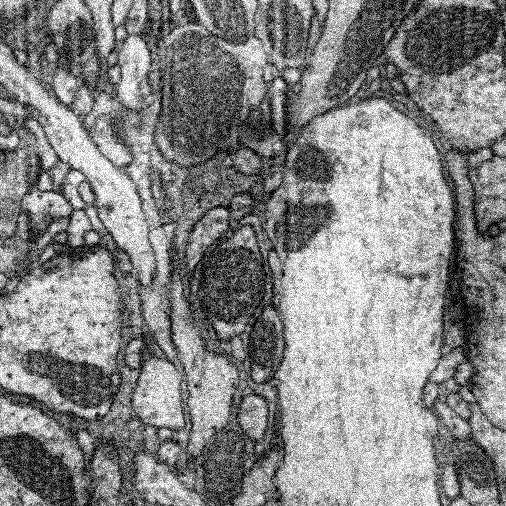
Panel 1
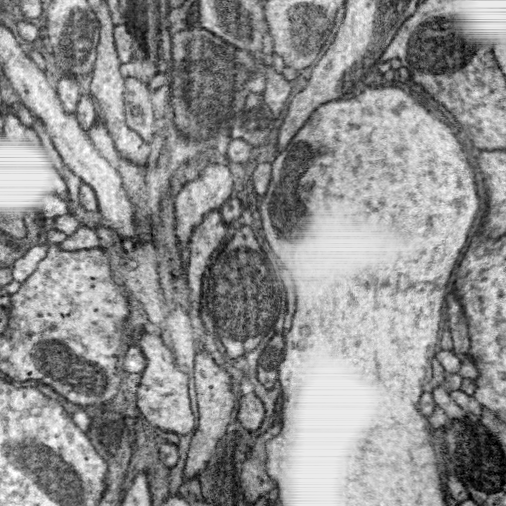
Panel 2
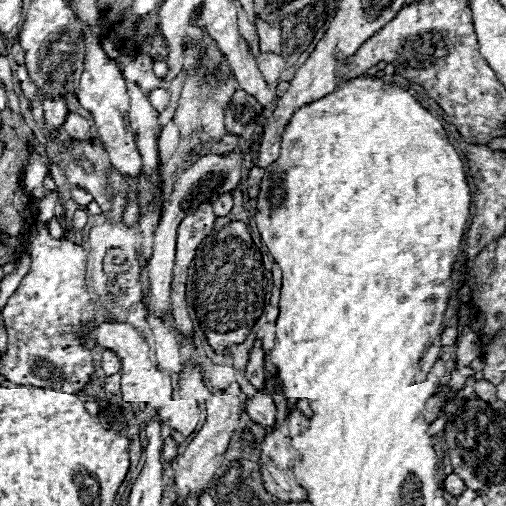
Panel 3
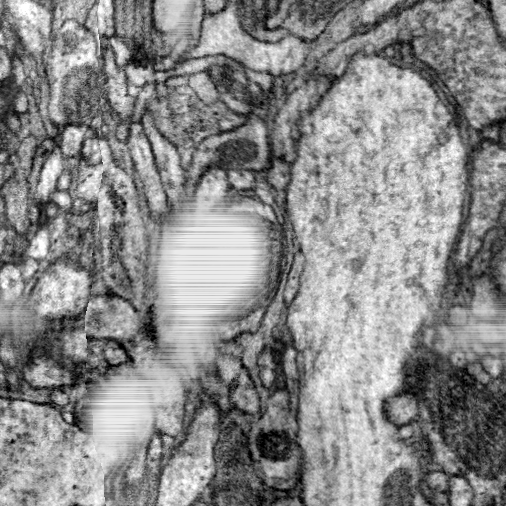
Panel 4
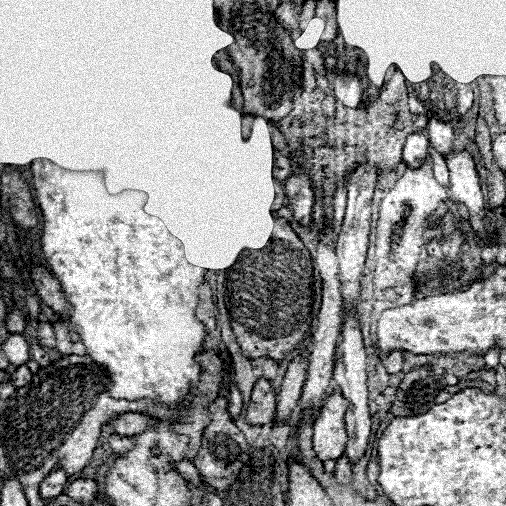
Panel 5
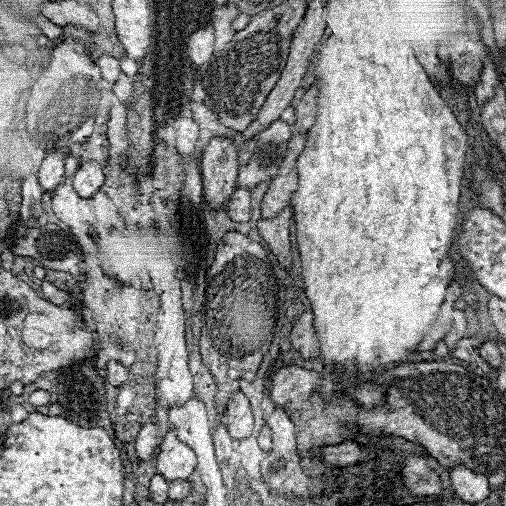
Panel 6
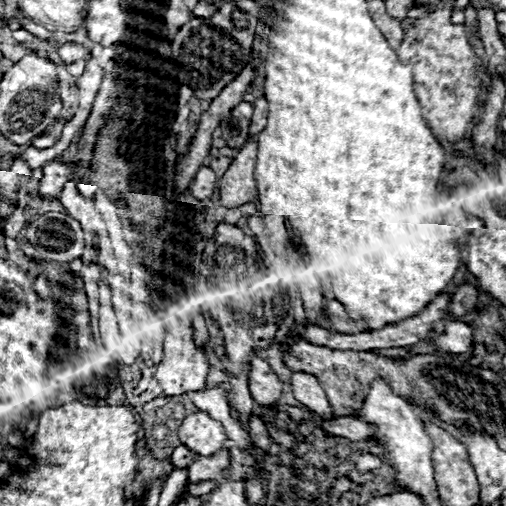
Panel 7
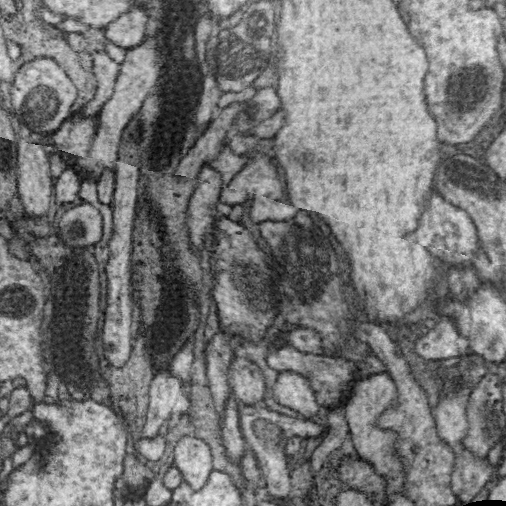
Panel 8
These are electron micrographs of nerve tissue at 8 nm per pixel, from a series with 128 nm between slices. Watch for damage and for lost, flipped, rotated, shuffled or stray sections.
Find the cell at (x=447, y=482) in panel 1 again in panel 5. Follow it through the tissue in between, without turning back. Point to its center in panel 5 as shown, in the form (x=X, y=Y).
(x=84, y=491)

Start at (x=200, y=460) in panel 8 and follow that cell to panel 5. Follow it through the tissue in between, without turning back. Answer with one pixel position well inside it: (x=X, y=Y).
(x=328, y=432)

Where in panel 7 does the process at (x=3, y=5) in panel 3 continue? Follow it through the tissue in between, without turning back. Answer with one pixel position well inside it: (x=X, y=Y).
(x=55, y=10)

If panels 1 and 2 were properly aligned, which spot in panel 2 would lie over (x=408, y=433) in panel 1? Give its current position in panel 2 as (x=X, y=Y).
(x=409, y=435)

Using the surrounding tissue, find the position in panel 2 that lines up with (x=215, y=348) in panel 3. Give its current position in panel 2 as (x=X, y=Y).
(x=231, y=360)

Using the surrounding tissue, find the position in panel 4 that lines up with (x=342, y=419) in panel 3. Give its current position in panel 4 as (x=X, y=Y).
(x=326, y=406)

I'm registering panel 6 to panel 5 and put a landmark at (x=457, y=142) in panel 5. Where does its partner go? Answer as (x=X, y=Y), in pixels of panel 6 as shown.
(x=37, y=165)

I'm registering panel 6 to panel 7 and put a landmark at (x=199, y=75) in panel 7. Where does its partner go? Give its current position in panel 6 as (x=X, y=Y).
(x=233, y=96)

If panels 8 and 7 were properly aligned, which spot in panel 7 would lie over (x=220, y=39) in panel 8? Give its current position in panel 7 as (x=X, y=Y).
(x=198, y=35)

